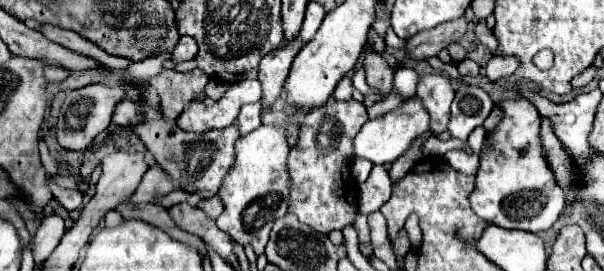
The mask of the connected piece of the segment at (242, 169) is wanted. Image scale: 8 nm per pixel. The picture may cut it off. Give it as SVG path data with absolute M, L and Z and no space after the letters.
M260 125L252 133L242 135L236 141L236 163L218 191L224 201L224 213L216 219L216 225L240 245L252 245L256 255L264 253L274 221L288 213L290 173L286 159L290 145L286 135L286 125Z

